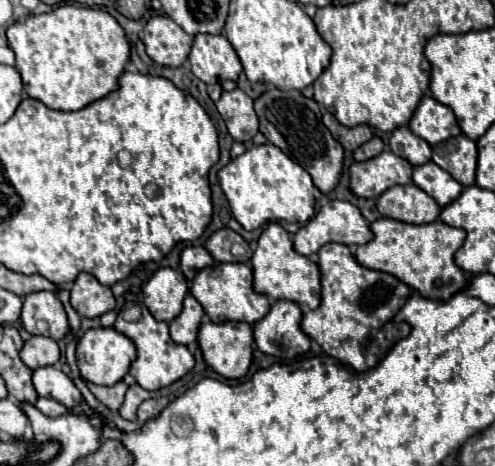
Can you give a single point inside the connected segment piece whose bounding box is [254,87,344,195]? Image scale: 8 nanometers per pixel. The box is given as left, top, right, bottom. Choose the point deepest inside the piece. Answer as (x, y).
(289, 120)

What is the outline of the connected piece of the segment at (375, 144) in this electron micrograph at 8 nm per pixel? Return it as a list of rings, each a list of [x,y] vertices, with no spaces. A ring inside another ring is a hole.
[[[374,137],[374,139],[370,139],[368,143],[364,143],[362,147],[358,147],[358,149],[354,151],[354,159],[356,159],[358,163],[362,163],[362,161],[368,161],[368,159],[380,155],[382,151],[384,151],[382,139],[380,139],[380,137]]]

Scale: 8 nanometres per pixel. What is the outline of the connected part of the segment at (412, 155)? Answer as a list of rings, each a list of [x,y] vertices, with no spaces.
[[[408,127],[394,129],[392,135],[390,135],[388,145],[396,155],[408,159],[414,167],[422,165],[422,163],[428,163],[430,157],[432,157],[430,145],[424,139],[420,139],[418,135],[414,135]]]

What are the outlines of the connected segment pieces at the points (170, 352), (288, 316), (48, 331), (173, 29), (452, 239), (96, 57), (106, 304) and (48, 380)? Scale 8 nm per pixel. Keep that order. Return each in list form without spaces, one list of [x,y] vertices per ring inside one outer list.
[[[146,307],[142,309],[142,313],[144,313],[144,319],[136,321],[136,323],[130,323],[130,321],[124,321],[122,317],[118,317],[116,323],[114,323],[114,329],[120,331],[120,333],[124,333],[128,339],[132,339],[134,345],[136,345],[136,349],[138,349],[138,357],[136,357],[136,361],[130,367],[130,375],[136,379],[136,383],[140,387],[144,387],[148,391],[156,391],[156,389],[168,387],[170,383],[174,383],[180,377],[184,377],[194,367],[194,355],[184,345],[174,343],[170,339],[168,323],[156,321],[146,311]]]
[[[276,301],[268,315],[254,325],[254,341],[262,353],[292,363],[310,351],[310,337],[300,329],[302,311],[296,303]]]
[[[50,291],[26,295],[20,319],[30,335],[44,335],[54,341],[60,341],[70,333],[64,305]]]
[[[166,15],[152,17],[144,27],[144,45],[148,57],[164,67],[180,67],[190,53],[192,35]]]
[[[378,219],[370,225],[374,239],[356,247],[356,259],[368,269],[384,271],[432,301],[448,301],[470,287],[470,277],[456,265],[454,253],[466,241],[466,231],[442,221],[428,225],[408,225],[396,219]]]
[[[62,5],[52,13],[16,21],[6,35],[10,49],[16,53],[16,69],[22,75],[24,91],[58,111],[80,111],[114,93],[130,59],[124,29],[104,9]]]
[[[90,273],[78,275],[70,289],[70,303],[82,317],[100,317],[116,307],[112,289],[100,285]]]
[[[52,365],[36,369],[32,375],[32,381],[34,381],[34,389],[40,397],[56,399],[60,405],[64,405],[68,409],[72,409],[74,405],[84,401],[80,389],[74,385],[74,381]]]

